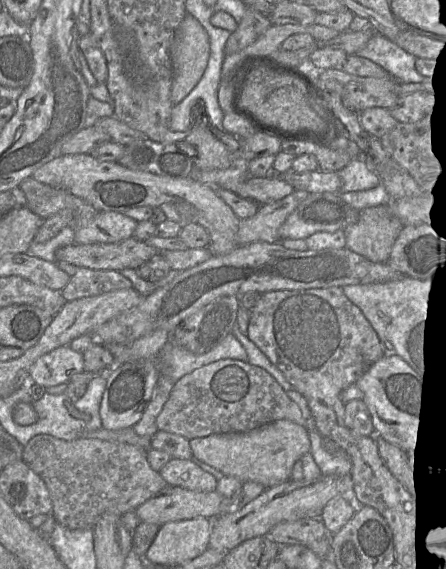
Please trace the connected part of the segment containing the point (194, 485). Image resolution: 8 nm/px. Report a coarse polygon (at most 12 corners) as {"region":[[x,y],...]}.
{"region":[[172,458],[159,474],[168,486],[217,491],[218,480],[191,460]]}

